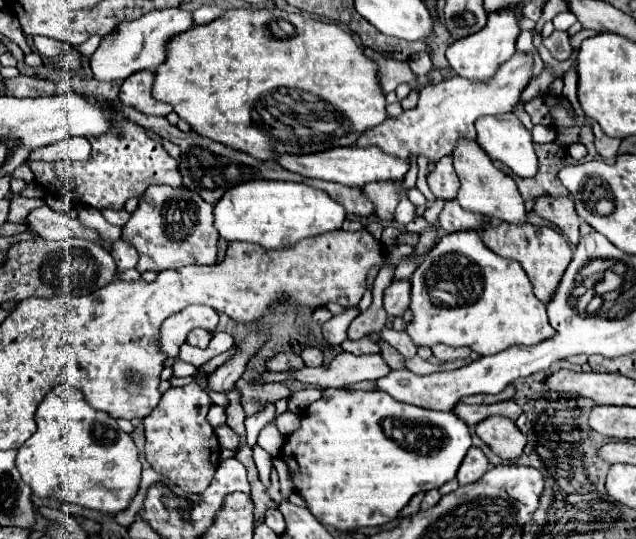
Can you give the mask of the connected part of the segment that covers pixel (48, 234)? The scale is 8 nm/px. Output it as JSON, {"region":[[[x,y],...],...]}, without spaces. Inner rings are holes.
{"region":[[[50,207],[32,209],[28,215],[28,225],[32,227],[32,231],[36,231],[44,239],[68,239],[72,235],[78,235],[84,239],[98,241],[98,235],[92,229],[82,227],[70,215],[58,213]]]}

